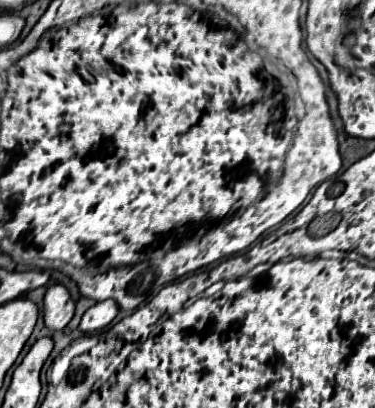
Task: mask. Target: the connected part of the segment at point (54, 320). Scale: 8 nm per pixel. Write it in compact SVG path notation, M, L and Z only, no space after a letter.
M50 285L44 295L44 323L52 331L64 329L74 315L70 293L62 285Z

